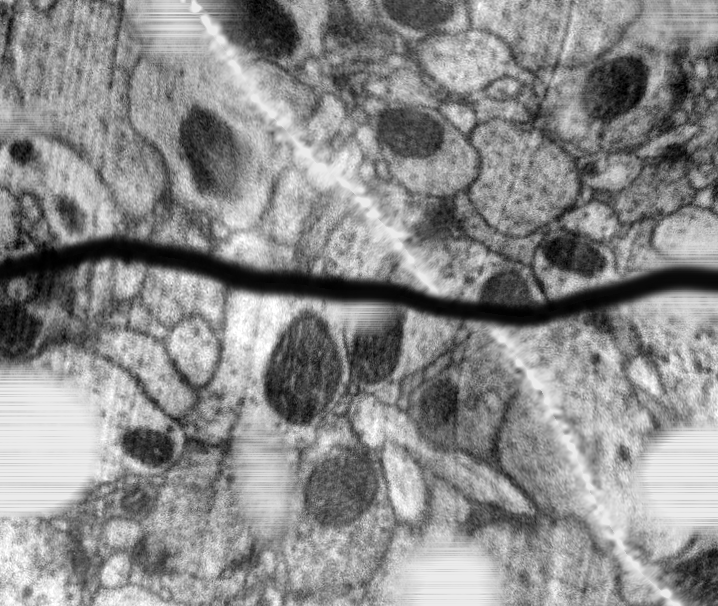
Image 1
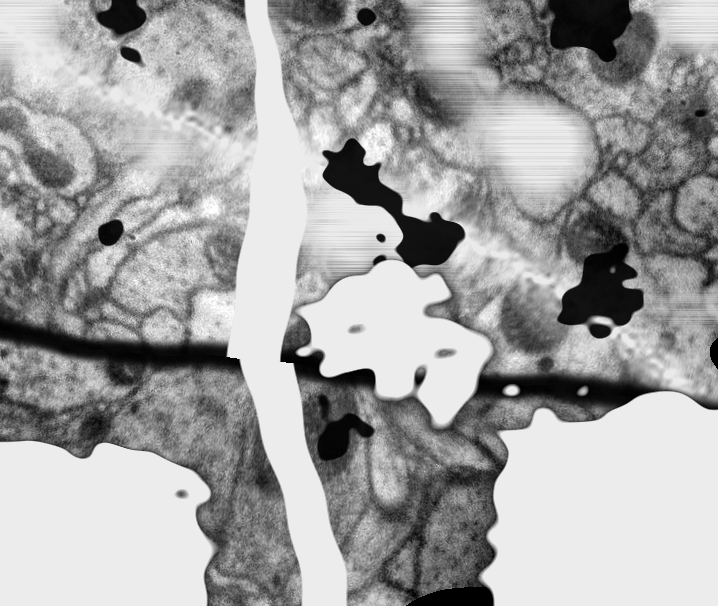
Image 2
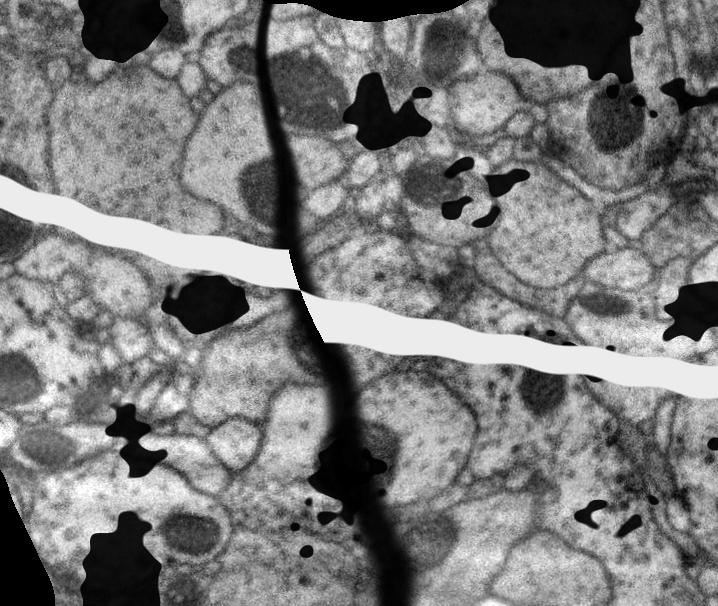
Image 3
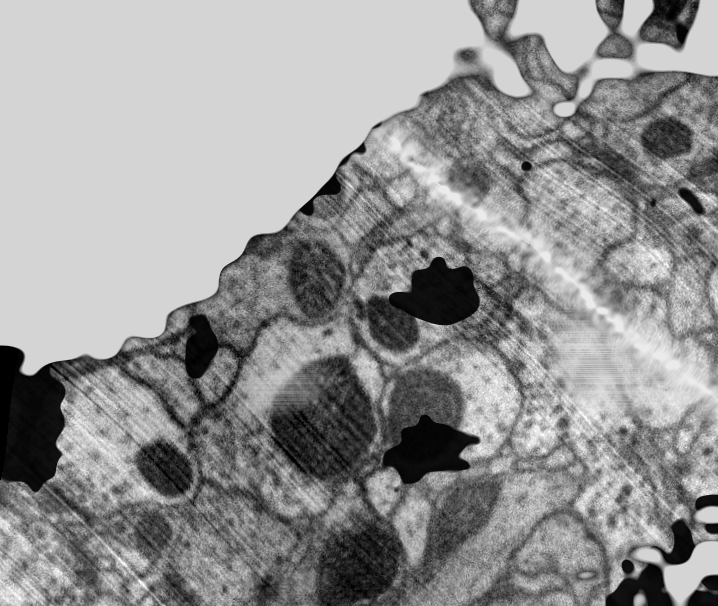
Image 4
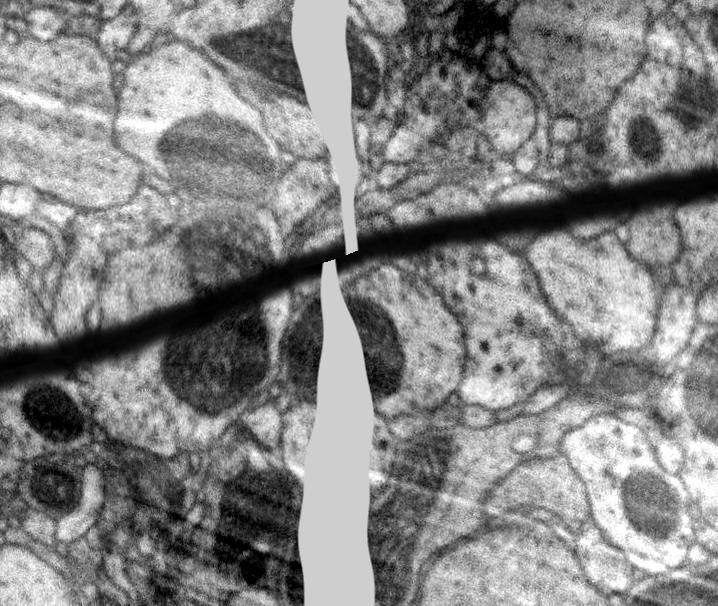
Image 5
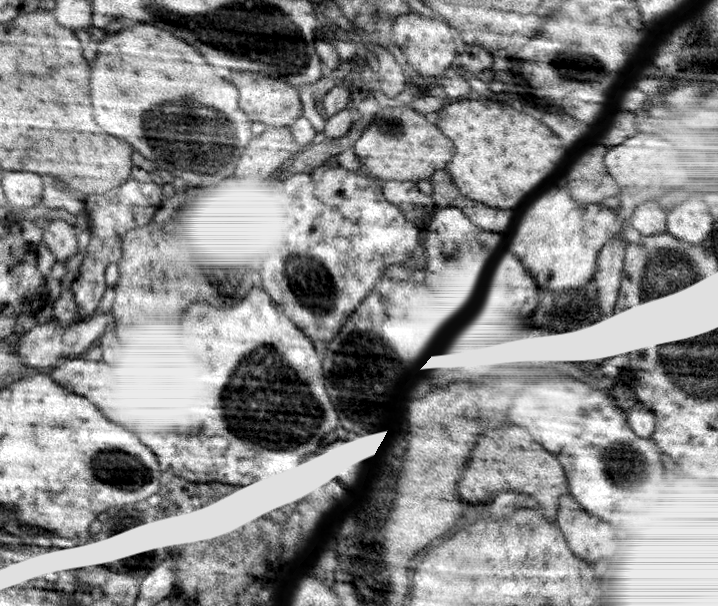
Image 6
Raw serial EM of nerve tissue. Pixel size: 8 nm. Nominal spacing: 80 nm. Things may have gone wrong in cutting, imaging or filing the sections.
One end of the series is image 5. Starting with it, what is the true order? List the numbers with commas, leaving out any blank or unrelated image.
5, 6, 4, 3, 1, 2

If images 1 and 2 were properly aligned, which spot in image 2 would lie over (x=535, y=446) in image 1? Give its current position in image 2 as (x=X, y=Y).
(x=516, y=423)

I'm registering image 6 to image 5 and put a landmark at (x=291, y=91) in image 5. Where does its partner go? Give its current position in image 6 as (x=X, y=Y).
(x=268, y=66)

